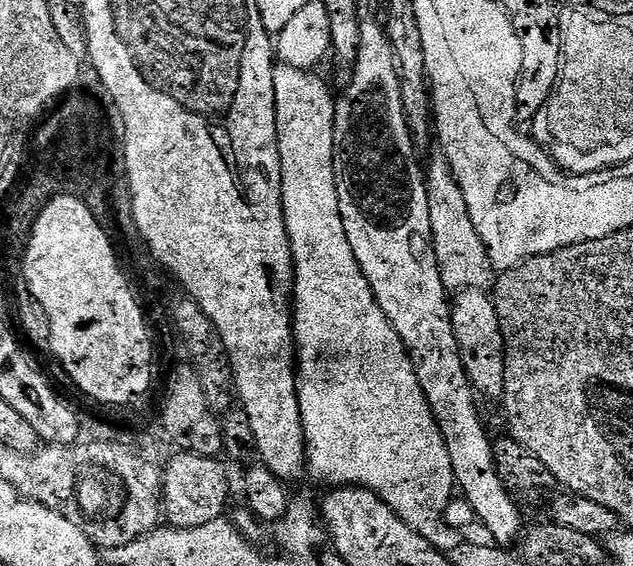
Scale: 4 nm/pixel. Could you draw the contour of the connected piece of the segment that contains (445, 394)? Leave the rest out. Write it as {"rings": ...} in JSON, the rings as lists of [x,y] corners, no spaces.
{"rings":[[[362,21],[358,56],[351,65],[351,71],[353,75],[350,76],[345,91],[336,99],[333,141],[335,184],[339,192],[339,212],[343,216],[343,232],[347,232],[347,244],[351,244],[355,260],[359,260],[359,268],[366,270],[367,284],[371,284],[379,308],[383,308],[387,320],[409,351],[421,390],[427,396],[441,435],[445,437],[456,489],[470,502],[476,521],[485,525],[486,532],[494,538],[492,541],[501,548],[512,547],[513,538],[515,542],[523,534],[521,510],[517,507],[517,498],[505,486],[496,470],[493,442],[485,435],[485,426],[481,423],[481,414],[476,406],[479,398],[469,382],[459,344],[456,342],[452,328],[451,298],[440,279],[439,264],[433,247],[428,192],[425,187],[426,171],[423,162],[417,159],[419,147],[413,142],[411,128],[408,127],[397,59],[394,58],[386,27],[380,21]]]}

